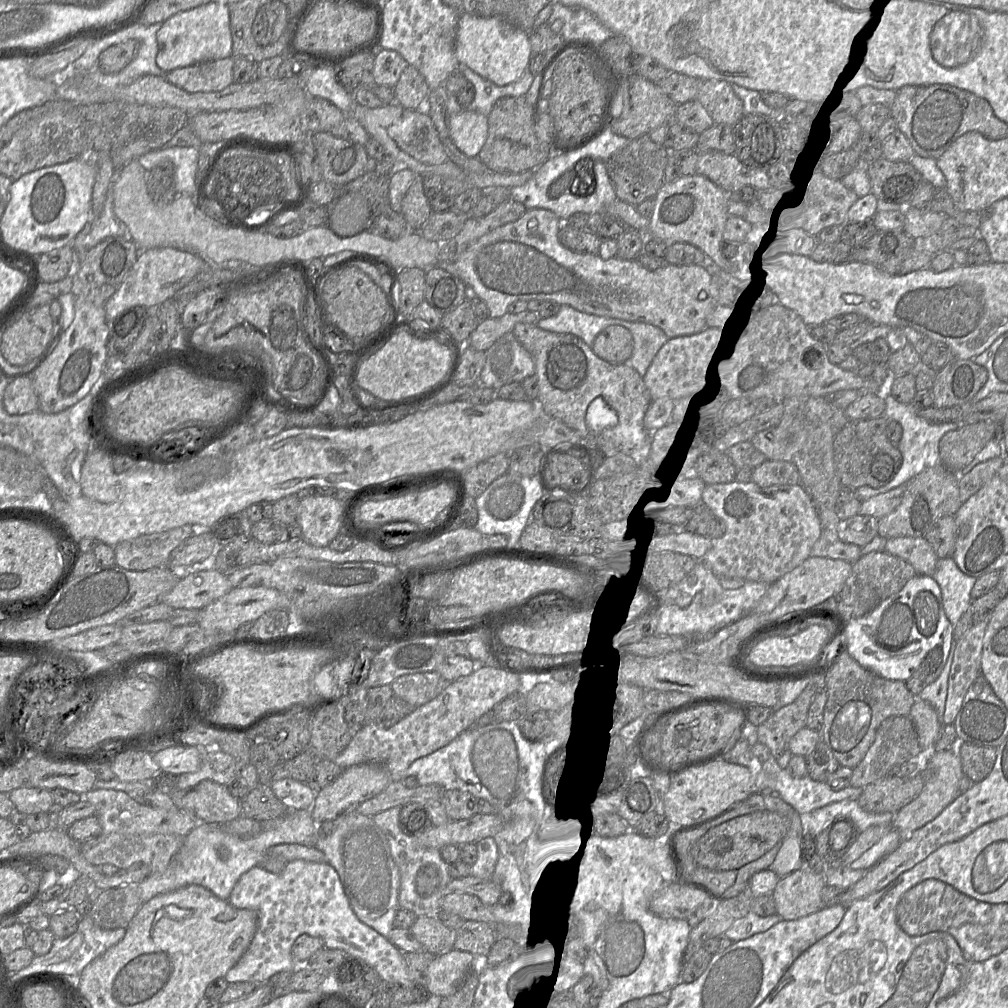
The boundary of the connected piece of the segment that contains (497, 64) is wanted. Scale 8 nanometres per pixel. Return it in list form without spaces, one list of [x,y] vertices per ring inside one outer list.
[[[460,12],[454,51],[459,65],[468,66],[498,86],[505,86],[518,80],[529,66],[530,34],[500,17]]]

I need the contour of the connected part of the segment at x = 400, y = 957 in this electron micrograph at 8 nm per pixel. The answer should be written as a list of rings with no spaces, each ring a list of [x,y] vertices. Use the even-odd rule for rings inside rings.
[[[264,854],[261,863],[240,877],[227,901],[235,908],[250,909],[257,913],[257,928],[253,939],[243,956],[226,973],[225,979],[228,983],[263,984],[280,971],[295,971],[299,964],[294,961],[291,948],[296,938],[303,933],[321,938],[325,947],[337,948],[346,954],[362,959],[377,971],[382,980],[423,982],[423,975],[413,975],[408,969],[404,953],[400,949],[357,917],[345,894],[337,871],[328,862],[276,859]]]

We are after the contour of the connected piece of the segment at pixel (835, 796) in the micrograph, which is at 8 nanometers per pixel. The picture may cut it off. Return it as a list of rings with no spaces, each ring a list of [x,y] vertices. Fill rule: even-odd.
[[[754,732],[751,736],[750,751],[755,760],[755,791],[762,791],[762,788],[769,788],[778,793],[785,802],[790,804],[801,816],[807,816],[813,810],[824,807],[828,804],[842,800],[857,800],[862,789],[851,785],[840,790],[833,790],[826,782],[819,782],[811,779],[808,775],[802,778],[793,777],[786,768],[781,768],[777,760],[771,755],[768,747],[754,741]]]

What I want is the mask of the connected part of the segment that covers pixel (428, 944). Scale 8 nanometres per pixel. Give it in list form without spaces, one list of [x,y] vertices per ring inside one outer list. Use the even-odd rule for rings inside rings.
[[[434,915],[417,916],[410,929],[422,948],[431,953],[441,954],[453,948],[456,930],[445,926]]]

